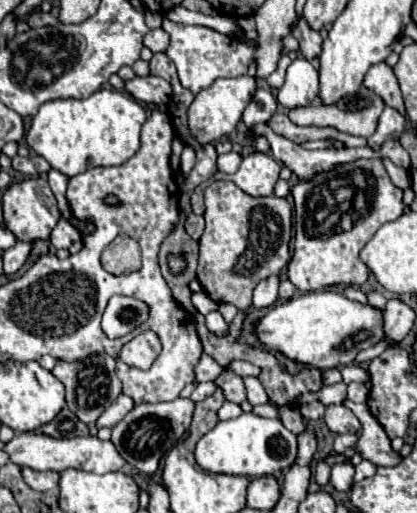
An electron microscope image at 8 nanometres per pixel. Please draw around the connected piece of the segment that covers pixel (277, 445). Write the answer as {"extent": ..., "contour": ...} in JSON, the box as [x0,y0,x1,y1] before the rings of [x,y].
{"extent":[195,412,297,476],"contour":[[[253,412],[241,414],[239,418],[219,422],[209,430],[195,448],[197,464],[211,474],[243,474],[243,476],[263,476],[287,470],[297,458],[297,436],[289,432],[281,420],[261,418]]]}

